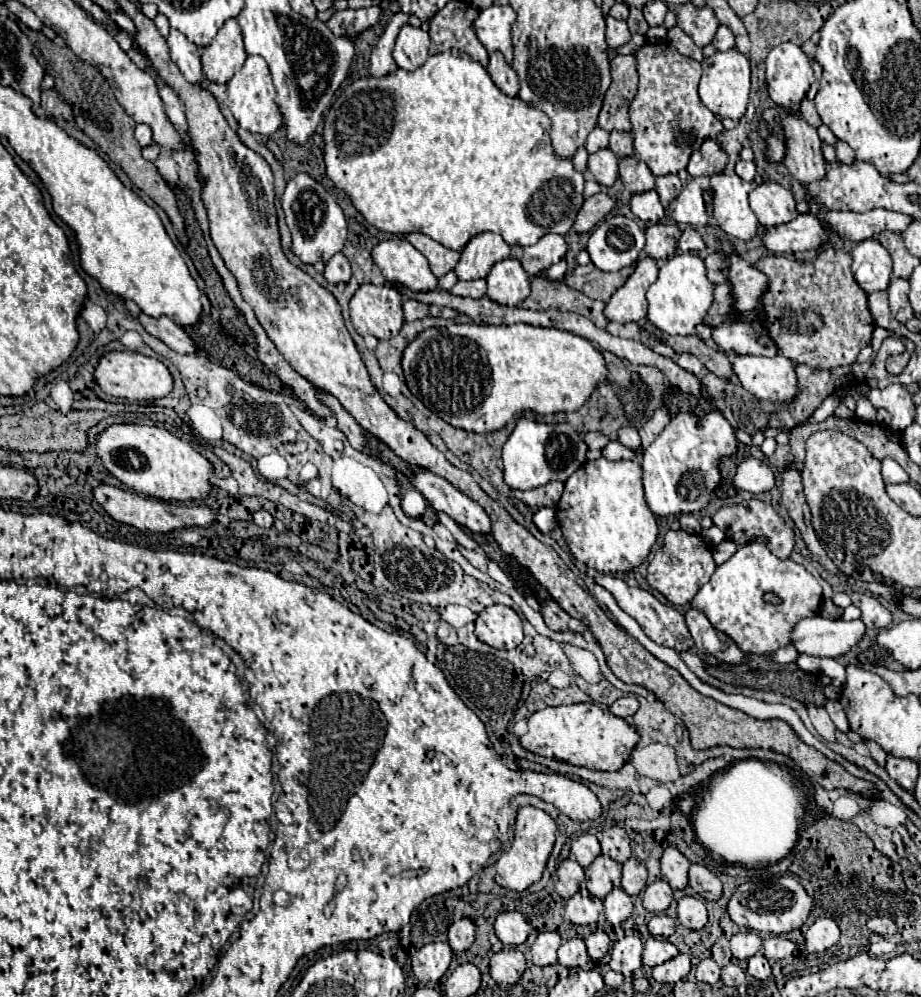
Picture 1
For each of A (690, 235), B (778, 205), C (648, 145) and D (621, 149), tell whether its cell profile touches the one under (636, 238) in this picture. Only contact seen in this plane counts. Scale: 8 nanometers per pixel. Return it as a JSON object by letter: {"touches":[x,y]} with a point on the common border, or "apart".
{"A":"apart","B":"apart","C":"apart","D":"apart"}

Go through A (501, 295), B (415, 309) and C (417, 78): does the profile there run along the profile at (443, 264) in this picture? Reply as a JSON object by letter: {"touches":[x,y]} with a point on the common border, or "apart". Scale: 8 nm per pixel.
{"A":"apart","B":"apart","C":{"touches":[432,239]}}

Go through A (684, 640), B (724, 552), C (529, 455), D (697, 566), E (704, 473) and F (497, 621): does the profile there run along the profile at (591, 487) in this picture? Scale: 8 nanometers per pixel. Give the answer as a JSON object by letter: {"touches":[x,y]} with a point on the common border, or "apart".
{"A":{"touches":[607,573]},"B":"apart","C":{"touches":[576,470]},"D":{"touches":[650,554]},"E":{"touches":[644,492]},"F":"apart"}

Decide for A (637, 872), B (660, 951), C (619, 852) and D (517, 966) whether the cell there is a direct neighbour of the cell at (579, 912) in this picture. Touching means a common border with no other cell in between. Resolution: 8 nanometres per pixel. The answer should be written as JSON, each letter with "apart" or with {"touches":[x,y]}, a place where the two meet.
{"A":"apart","B":"apart","C":"apart","D":"apart"}

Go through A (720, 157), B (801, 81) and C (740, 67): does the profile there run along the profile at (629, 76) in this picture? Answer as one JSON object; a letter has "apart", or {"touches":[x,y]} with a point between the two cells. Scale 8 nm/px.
{"A":"apart","B":"apart","C":"apart"}

